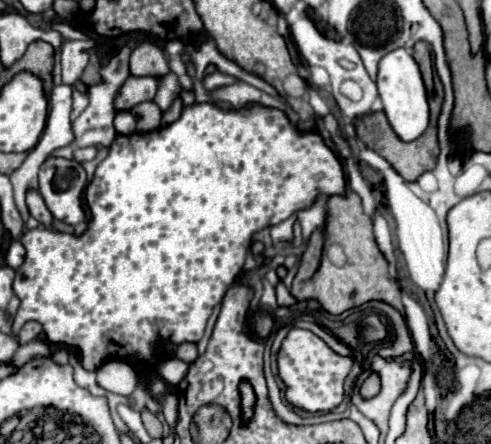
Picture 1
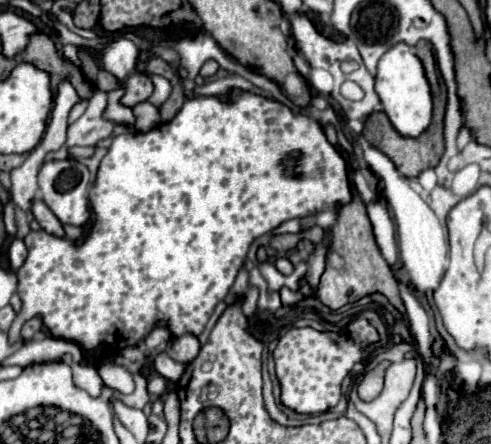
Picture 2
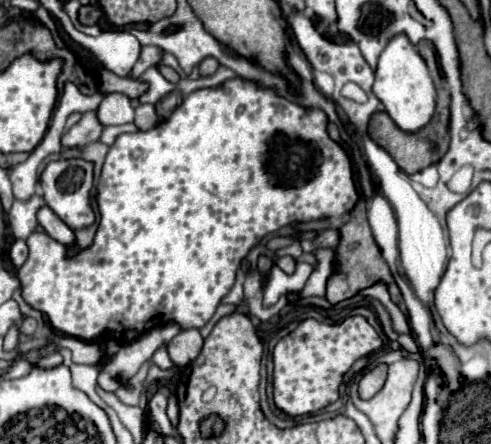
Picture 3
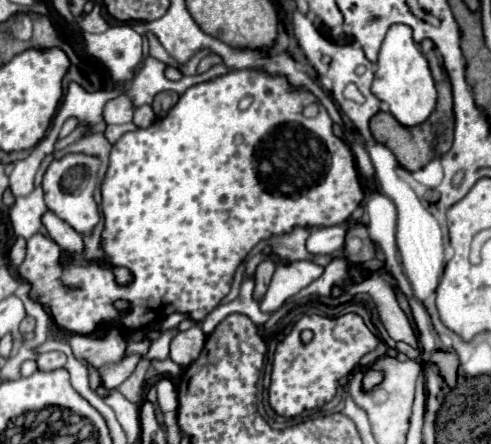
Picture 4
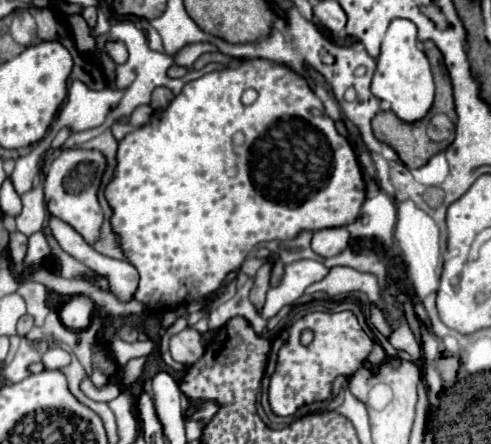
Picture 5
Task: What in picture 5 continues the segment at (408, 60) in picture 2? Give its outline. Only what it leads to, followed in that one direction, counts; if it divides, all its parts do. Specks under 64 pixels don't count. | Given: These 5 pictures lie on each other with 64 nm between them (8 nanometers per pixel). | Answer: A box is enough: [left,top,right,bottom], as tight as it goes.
[372,18,434,122]

